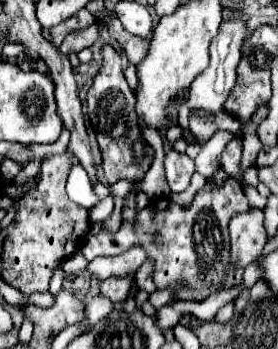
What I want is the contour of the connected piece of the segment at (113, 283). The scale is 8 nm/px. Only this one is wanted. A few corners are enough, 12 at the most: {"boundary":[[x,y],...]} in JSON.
{"boundary":[[110,276],[100,284],[100,294],[112,302],[130,296],[134,276]]}

